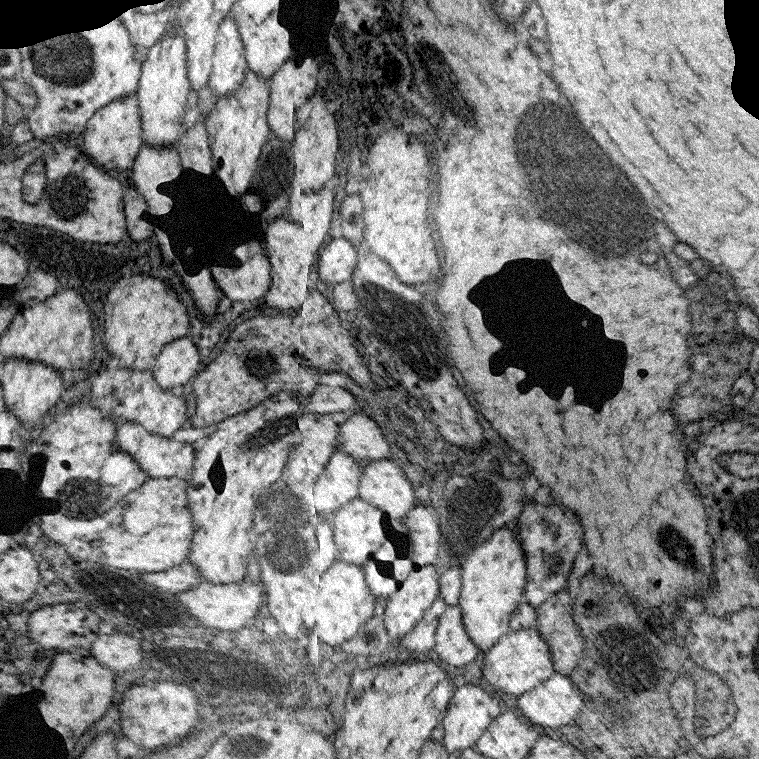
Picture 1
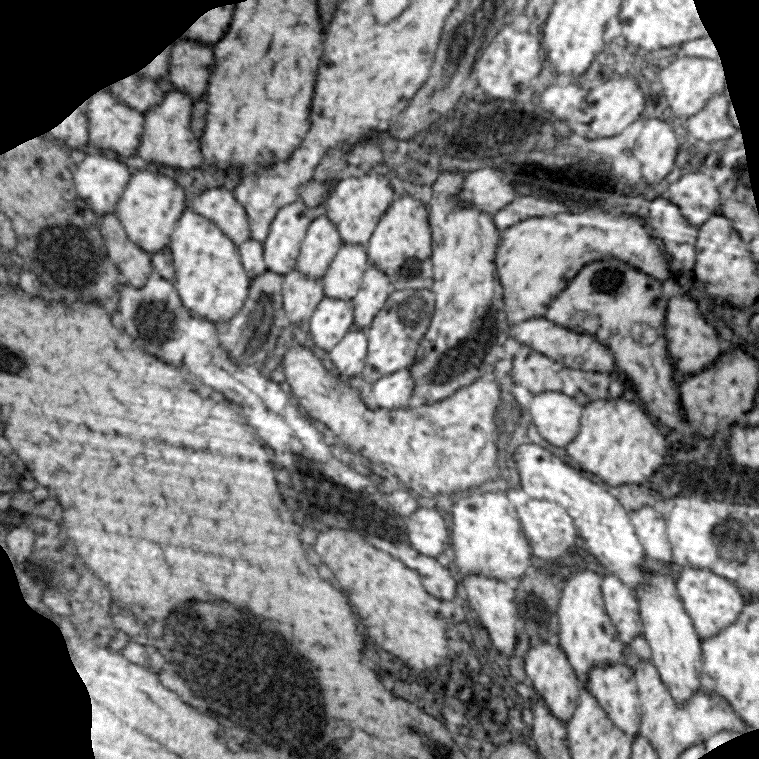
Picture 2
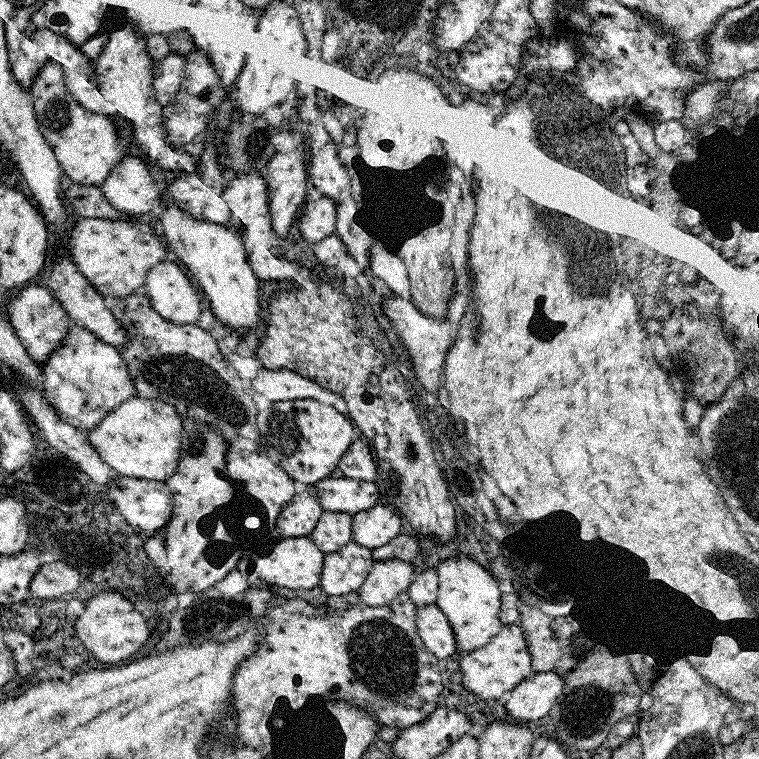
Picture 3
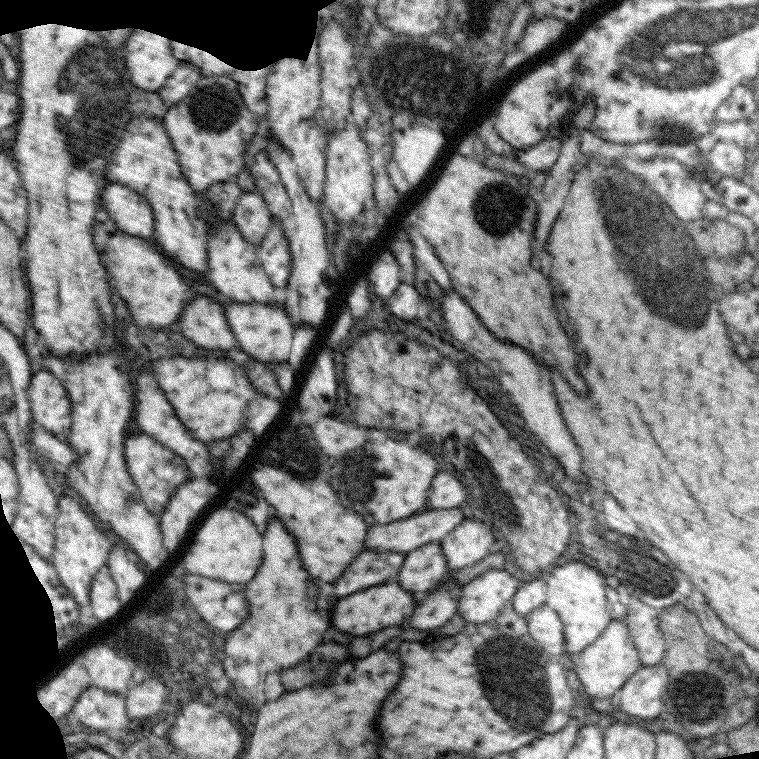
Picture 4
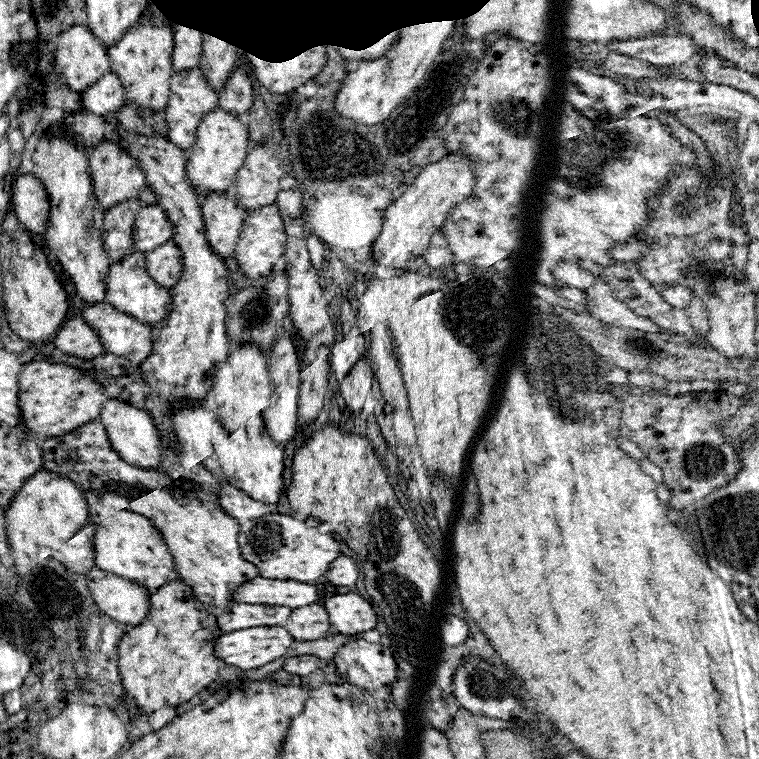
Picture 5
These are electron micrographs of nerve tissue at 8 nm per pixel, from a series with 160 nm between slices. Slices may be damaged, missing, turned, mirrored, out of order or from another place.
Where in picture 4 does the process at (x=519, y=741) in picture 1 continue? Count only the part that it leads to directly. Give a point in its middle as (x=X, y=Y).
(x=629, y=753)

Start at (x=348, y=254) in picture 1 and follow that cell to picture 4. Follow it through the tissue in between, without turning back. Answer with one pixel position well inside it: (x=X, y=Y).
(x=385, y=273)

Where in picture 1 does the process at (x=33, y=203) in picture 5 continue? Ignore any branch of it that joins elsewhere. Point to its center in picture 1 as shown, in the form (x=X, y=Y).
(x=114, y=135)

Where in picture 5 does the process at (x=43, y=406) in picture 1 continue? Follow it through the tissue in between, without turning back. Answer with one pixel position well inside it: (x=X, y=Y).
(x=11, y=456)

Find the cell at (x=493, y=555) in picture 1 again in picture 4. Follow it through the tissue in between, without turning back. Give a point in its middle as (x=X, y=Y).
(x=577, y=592)

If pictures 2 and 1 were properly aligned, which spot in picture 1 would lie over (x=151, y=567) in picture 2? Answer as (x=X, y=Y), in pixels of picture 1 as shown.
(x=625, y=315)

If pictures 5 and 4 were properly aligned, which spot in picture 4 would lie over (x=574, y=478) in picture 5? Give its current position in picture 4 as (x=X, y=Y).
(x=692, y=390)

